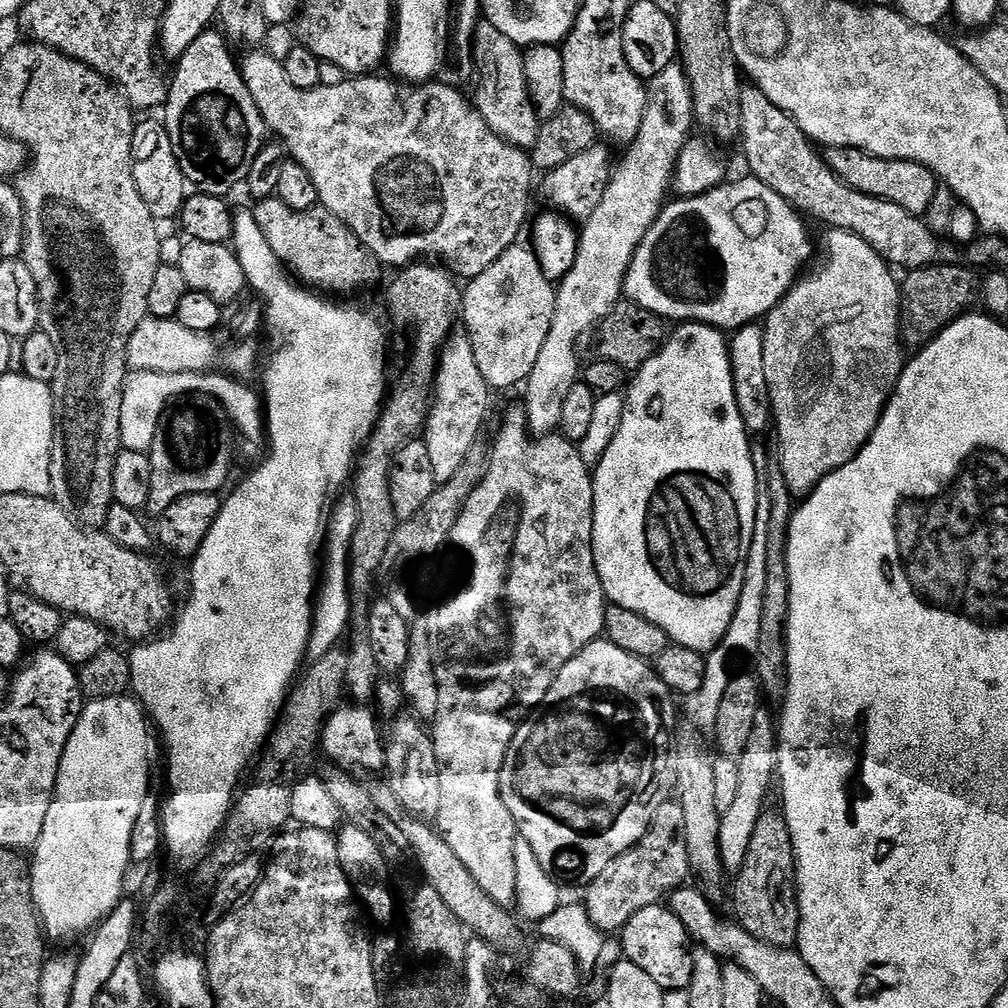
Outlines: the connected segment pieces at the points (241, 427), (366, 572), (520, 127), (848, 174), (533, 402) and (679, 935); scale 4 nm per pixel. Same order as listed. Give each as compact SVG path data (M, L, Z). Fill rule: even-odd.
M131 371L123 390L121 447L142 453L151 451L157 424L168 405L190 393L206 393L207 396L218 398L227 416L232 420L235 431L239 435L241 433L254 449L263 451L266 446L266 418L261 395L244 384L245 381L216 371L179 371L178 374Z
M413 262L401 267L400 272L392 280L392 286L388 290L388 304L392 312L404 324L413 324L416 327L416 341L412 344L412 357L400 376L400 381L395 381L390 395L385 399L376 428L368 435L363 448L358 453L358 459L354 465L354 475L350 481L351 495L356 498L358 506L358 526L354 530L354 538L348 554L348 583L352 595L352 619L350 621L350 640L352 645L347 645L348 665L346 666L346 692L353 701L368 702L376 695L376 686L381 679L380 667L374 658L374 646L370 646L370 634L368 633L368 610L370 597L373 595L372 583L376 580L376 571L379 573L384 566L386 558L386 546L390 546L390 538L394 538L394 530L398 523L394 514L394 502L390 502L390 470L396 457L396 452L409 440L417 439L421 435L422 426L428 422L428 413L432 411L432 397L436 387L436 368L440 364L440 349L445 340L452 335L462 316L464 294L457 277L447 267L436 262Z
M482 22L476 31L474 54L478 81L480 80L480 89L477 90L476 96L474 95L476 109L480 111L490 130L494 130L506 142L525 150L535 148L542 118L537 114L528 96L524 52L521 45L510 42L506 34L498 34L498 30L494 30L492 24Z
M828 148L826 161L832 168L832 173L855 192L894 202L907 212L927 213L938 187L936 173L922 166L917 160L887 160L871 156L857 148Z
M673 62L670 66L666 66L666 70L662 70L662 74L658 74L647 81L646 87L648 90L648 101L646 102L644 117L642 118L642 126L638 130L638 134L632 139L632 143L627 145L625 152L628 153L626 153L621 160L619 157L618 163L615 165L612 174L612 180L606 186L606 194L602 194L602 202L598 202L598 207L594 209L594 214L590 214L590 218L583 221L582 227L579 229L578 239L576 241L574 266L566 273L566 275L564 275L563 280L559 281L558 287L556 288L556 309L554 310L554 322L550 326L550 334L546 334L546 342L542 345L541 352L538 353L538 362L534 362L534 370L530 370L527 381L522 388L522 391L524 391L522 407L526 414L526 418L528 419L528 431L536 438L555 433L557 429L559 429L560 423L562 422L562 409L564 409L566 398L570 394L570 390L574 390L574 386L582 376L582 363L580 364L579 358L576 357L576 347L579 346L580 339L582 339L588 331L589 335L589 333L599 326L601 322L604 321L605 318L607 318L607 316L621 303L622 297L624 296L624 279L630 270L630 262L634 258L634 254L638 250L642 238L646 238L646 234L652 229L654 222L666 207L666 201L669 199L670 189L672 188L672 178L676 174L676 165L680 163L680 155L684 149L684 143L693 135L692 124L694 128L694 121L696 120L694 94L692 93L692 86L688 81L688 75L684 72L684 65L679 62Z
M658 903L638 910L638 914L634 914L630 922L626 922L618 939L627 960L638 966L638 970L646 970L646 974L650 974L650 978L654 978L654 982L658 982L665 993L688 989L694 974L694 948L686 926L668 906Z

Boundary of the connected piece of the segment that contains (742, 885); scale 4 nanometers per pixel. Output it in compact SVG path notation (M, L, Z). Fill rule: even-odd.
M765 810L754 826L750 850L730 884L731 915L747 931L770 946L795 949L800 939L800 903L796 897L796 855L790 830L779 811Z

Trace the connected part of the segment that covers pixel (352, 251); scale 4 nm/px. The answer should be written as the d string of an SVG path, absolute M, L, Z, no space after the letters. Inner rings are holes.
M279 198L259 201L255 207L254 219L270 250L281 264L291 271L293 268L297 272L295 275L309 289L319 290L324 294L356 292L375 282L376 268L378 269L376 257L353 234L350 226L346 226L346 222L342 222L342 218L338 218L333 212L328 212L322 206L310 210L290 210L290 206L286 206L286 202Z

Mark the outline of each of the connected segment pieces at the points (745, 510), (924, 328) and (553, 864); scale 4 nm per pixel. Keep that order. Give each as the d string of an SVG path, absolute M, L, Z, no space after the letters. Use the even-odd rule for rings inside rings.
M684 322L676 333L669 335L659 352L655 352L648 361L631 377L626 388L622 426L618 426L618 434L614 434L614 442L602 454L594 468L592 485L594 486L594 530L592 531L592 549L594 562L604 587L604 595L609 601L626 610L634 610L634 614L642 614L662 626L666 630L669 641L673 645L689 647L690 650L707 654L722 642L726 630L730 630L730 622L738 606L738 598L742 594L742 582L746 578L746 562L750 554L750 542L754 538L756 525L756 460L752 457L752 444L747 426L743 424L743 416L739 413L732 381L732 358L730 344L725 333L711 324Z
M937 262L926 268L918 268L907 273L908 276L900 284L900 334L905 349L919 350L924 345L936 339L940 331L947 328L954 320L960 319L969 311L972 303L978 300L978 280L971 276L964 268L956 264Z
M607 638L593 640L581 650L577 656L558 674L554 686L546 694L546 698L541 702L540 707L531 713L517 727L514 738L510 742L510 750L506 754L506 762L502 766L500 775L500 797L506 802L510 814L516 820L516 827L519 835L538 854L538 862L542 862L542 870L546 870L561 885L580 884L586 886L618 854L630 850L646 834L658 806L662 806L673 795L676 785L676 725L678 721L678 704L675 704L673 693L669 691L667 685L657 676L655 667L651 663L639 660L634 654L626 654L626 650L618 650Z

